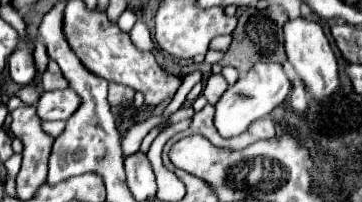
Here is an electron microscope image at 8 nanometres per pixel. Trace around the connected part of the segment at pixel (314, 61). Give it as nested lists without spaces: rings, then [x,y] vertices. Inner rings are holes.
[[[293,19],[285,23],[285,51],[287,59],[293,65],[295,73],[303,81],[307,93],[317,101],[325,103],[337,89],[339,89],[339,67],[337,67],[337,57],[321,29],[319,23],[315,21],[305,21],[305,19]]]

